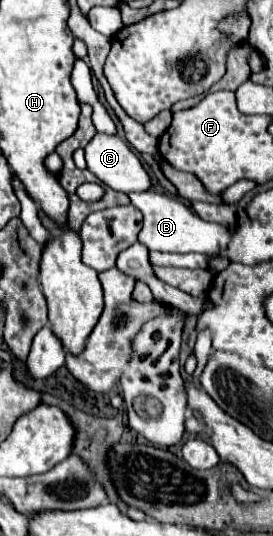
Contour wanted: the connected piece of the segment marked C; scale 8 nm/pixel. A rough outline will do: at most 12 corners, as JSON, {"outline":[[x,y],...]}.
{"outline":[[97,132],[87,170],[115,192],[149,190],[149,174],[119,136]]}

